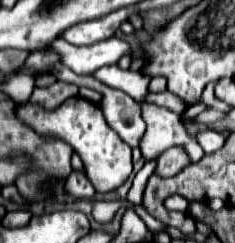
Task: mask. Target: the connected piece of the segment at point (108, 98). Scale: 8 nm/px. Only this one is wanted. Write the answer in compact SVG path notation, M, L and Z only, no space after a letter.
M62 65L62 69L58 69L58 73L54 73L54 77L74 83L78 87L90 87L90 89L100 91L102 93L100 109L102 109L108 125L114 127L130 147L140 145L140 139L144 137L144 131L146 131L146 123L142 119L140 105L130 95L126 95L124 91L118 91L118 89L110 89L108 85L100 83L94 77L88 77L88 75L78 77L64 65Z

